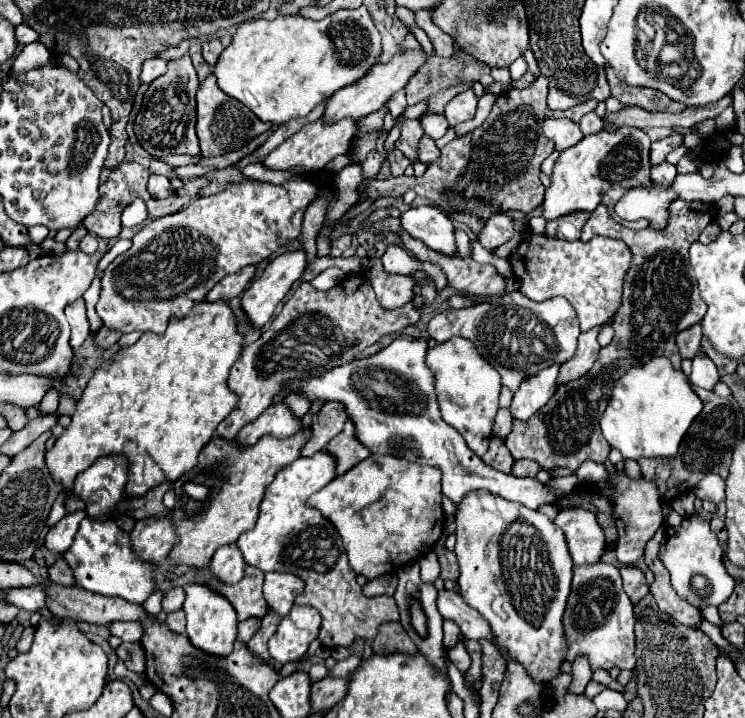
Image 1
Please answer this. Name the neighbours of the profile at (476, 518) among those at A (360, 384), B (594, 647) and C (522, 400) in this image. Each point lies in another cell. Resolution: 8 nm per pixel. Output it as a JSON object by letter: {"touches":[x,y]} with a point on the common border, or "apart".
{"A":{"touches":[500,496]},"B":{"touches":[564,611]},"C":"apart"}

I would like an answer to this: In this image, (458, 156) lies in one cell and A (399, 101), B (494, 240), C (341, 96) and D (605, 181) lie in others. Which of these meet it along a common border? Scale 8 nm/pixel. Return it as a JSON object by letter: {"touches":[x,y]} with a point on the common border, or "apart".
{"A":"apart","B":{"touches":[489,218]},"C":"apart","D":{"touches":[544,195]}}

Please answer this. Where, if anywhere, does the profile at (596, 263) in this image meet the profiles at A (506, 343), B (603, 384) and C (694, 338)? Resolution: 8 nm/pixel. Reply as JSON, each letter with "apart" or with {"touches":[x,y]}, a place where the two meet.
{"A":{"touches":[554,297]},"B":{"touches":[630,261]},"C":"apart"}

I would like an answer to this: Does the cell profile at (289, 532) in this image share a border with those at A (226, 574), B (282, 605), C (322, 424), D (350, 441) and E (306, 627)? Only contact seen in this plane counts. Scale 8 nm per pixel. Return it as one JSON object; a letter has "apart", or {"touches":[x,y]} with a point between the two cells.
{"A":{"touches":[241,554]},"B":{"touches":[292,574]},"C":{"touches":[313,454]},"D":{"touches":[333,460]},"E":{"touches":[317,611]}}

